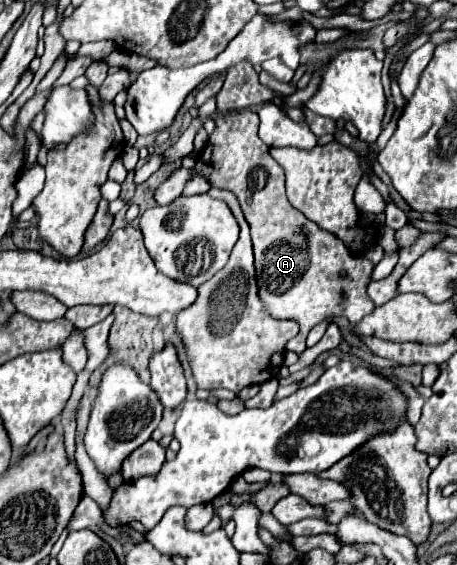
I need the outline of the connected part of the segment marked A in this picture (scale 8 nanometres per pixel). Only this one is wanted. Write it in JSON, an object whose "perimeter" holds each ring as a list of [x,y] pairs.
{"perimeter":[[[248,109],[217,115],[215,131],[209,135],[195,171],[207,177],[213,187],[237,195],[251,227],[259,297],[275,319],[295,319],[301,325],[299,335],[287,345],[289,351],[301,353],[307,348],[307,333],[317,323],[333,317],[347,317],[349,323],[357,323],[375,309],[367,295],[373,263],[349,255],[341,239],[319,229],[287,201],[285,173],[259,139],[259,123],[258,114]]]}

